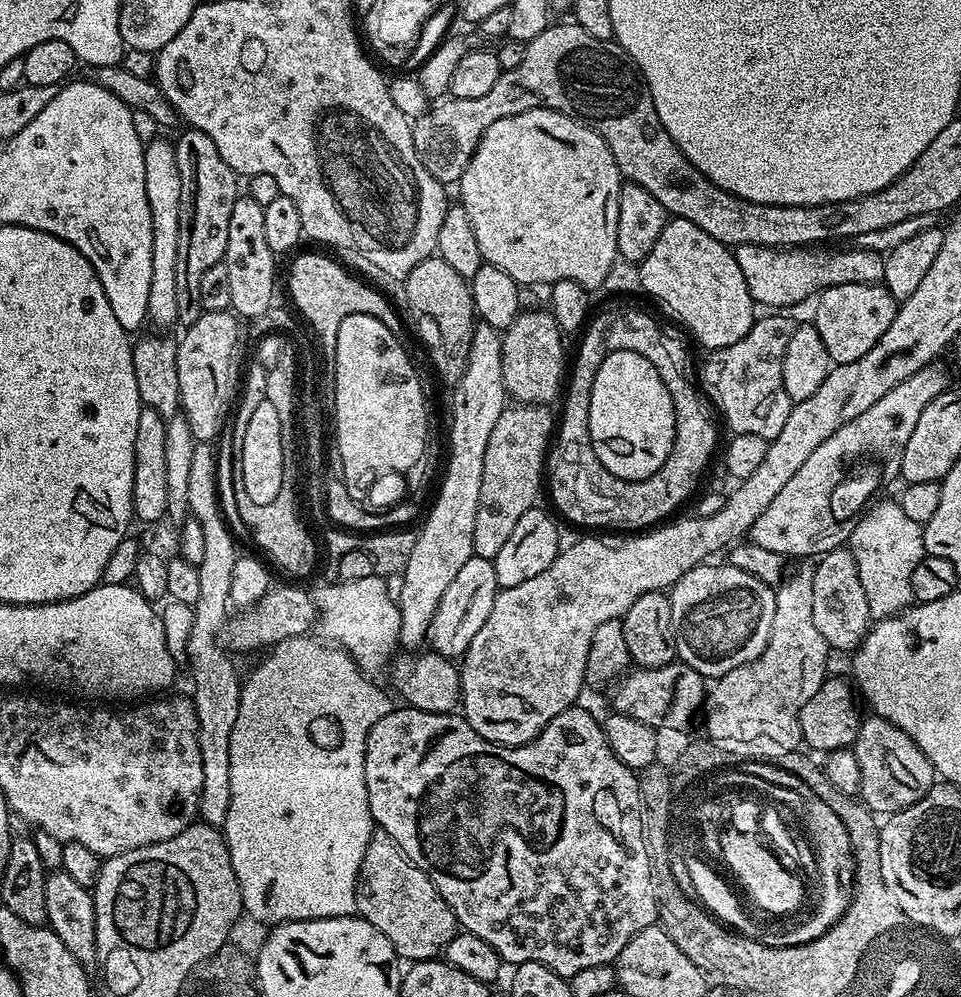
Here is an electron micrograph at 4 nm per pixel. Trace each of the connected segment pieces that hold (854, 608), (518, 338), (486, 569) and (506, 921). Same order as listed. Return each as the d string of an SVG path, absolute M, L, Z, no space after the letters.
M841 546L819 557L812 574L814 586L814 626L828 643L829 649L851 653L864 640L873 623L870 606L866 606L866 593L858 582L858 566L847 547Z
M521 311L511 326L502 332L500 345L504 391L513 401L521 404L551 405L551 400L561 395L562 385L566 380L565 337L558 324L554 322L551 311L543 311Z
M471 556L466 566L458 570L454 582L450 582L446 594L442 594L442 602L438 602L438 610L434 610L427 639L427 643L432 644L431 651L449 658L463 657L474 634L478 634L478 630L482 630L482 626L486 623L490 609L494 607L497 591L495 563L481 556Z
M396 706L386 718L378 718L368 732L364 751L364 777L368 805L375 827L390 834L404 857L418 866L434 882L444 900L454 910L456 923L463 931L478 934L482 942L490 942L498 950L505 965L515 966L538 962L559 976L571 978L578 970L603 968L611 965L622 954L622 946L642 930L657 923L654 891L650 884L650 861L646 858L643 840L642 805L638 790L639 775L625 766L608 744L601 721L595 720L586 709L573 706L562 710L533 740L516 748L502 746L482 738L473 730L463 715L452 712L427 712L409 706Z

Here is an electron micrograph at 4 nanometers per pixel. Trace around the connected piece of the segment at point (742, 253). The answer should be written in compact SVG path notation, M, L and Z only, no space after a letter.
M737 244L734 251L736 261L742 270L742 278L746 278L746 286L750 290L753 301L757 305L765 304L768 310L788 310L791 304L800 304L807 296L815 297L826 288L839 284L878 284L884 279L884 256L870 249L844 246L841 252L822 252L803 248L767 248L757 244Z

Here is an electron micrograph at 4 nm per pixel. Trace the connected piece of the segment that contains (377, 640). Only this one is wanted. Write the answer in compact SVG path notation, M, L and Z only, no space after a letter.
M374 574L370 578L358 578L358 582L335 582L315 597L318 609L318 628L325 632L333 645L352 656L361 670L369 674L382 673L389 667L394 651L400 644L400 605L388 593L388 584Z

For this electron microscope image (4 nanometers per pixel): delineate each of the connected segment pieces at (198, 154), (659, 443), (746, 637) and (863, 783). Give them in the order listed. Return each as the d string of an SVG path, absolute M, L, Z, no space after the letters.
M189 127L188 132L184 132L174 140L178 169L182 178L181 196L181 229L178 233L178 321L181 325L187 326L198 322L200 313L204 311L200 292L202 274L210 270L210 266L221 263L226 250L226 234L230 234L230 210L234 210L234 202L238 199L236 183L238 177L230 166L218 154L218 146L204 132L199 132L197 128Z
M618 350L608 352L602 366L594 374L594 386L588 399L590 402L590 442L594 446L594 454L598 454L598 462L623 480L645 480L650 478L666 462L676 437L676 419L674 418L674 402L670 402L670 390L658 378L658 370L642 358L642 354L634 354L634 350Z
M705 562L682 574L682 578L670 589L672 602L672 626L676 642L676 655L705 678L719 678L758 658L766 650L770 638L770 622L774 622L775 591L758 578L738 570L726 562Z
M875 714L869 717L861 719L854 745L860 775L859 799L873 814L901 812L931 790L934 769L926 754L898 726Z

